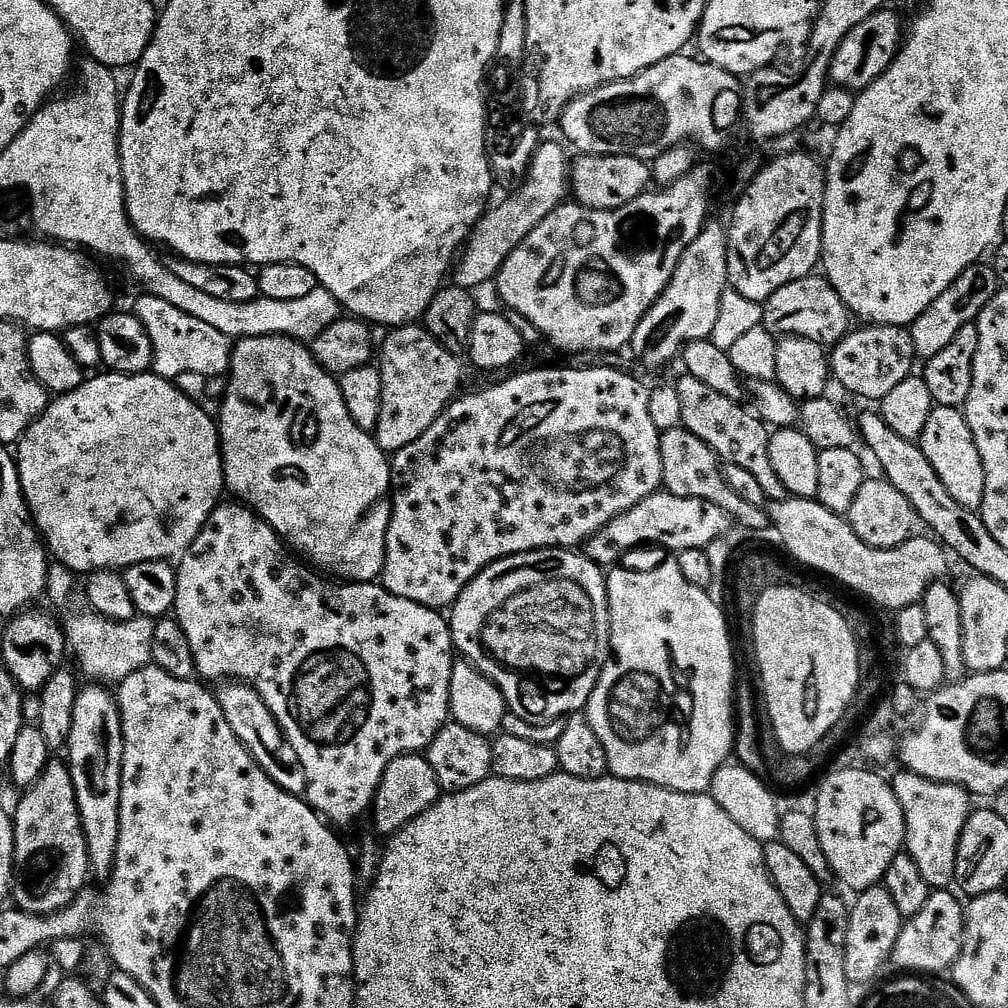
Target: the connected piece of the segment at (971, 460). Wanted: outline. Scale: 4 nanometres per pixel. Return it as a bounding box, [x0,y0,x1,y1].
[918,407,984,509]

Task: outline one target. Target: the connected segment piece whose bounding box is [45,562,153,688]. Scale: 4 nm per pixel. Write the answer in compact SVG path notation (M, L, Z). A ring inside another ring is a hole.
M56 562L49 567L45 595L56 608L54 610L64 634L65 651L76 656L81 670L92 679L89 681L106 688L117 687L130 675L153 663L152 643L147 635L145 638L140 633L138 618L116 621L98 614L88 600L87 591L76 594L76 580L75 573L64 564Z

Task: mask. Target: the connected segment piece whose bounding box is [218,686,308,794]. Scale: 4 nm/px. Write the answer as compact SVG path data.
M228 686L224 693L219 693L218 699L220 708L226 714L226 722L234 730L238 739L248 747L248 753L263 768L275 784L286 792L300 794L308 787L306 770L298 762L298 758L288 747L283 733L280 731L276 719L272 717L272 712L264 705L264 700L256 693L256 689L251 686Z

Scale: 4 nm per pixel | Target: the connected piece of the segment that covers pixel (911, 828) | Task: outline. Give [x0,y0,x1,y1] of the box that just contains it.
[891,770,970,889]

